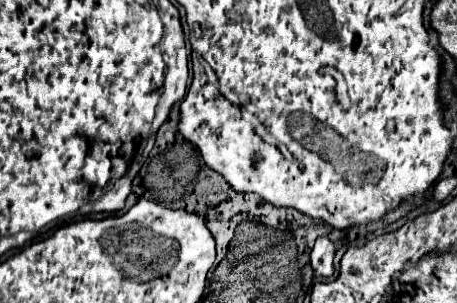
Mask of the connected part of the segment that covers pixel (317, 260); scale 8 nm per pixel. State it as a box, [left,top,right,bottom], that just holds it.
[310,237,334,277]

